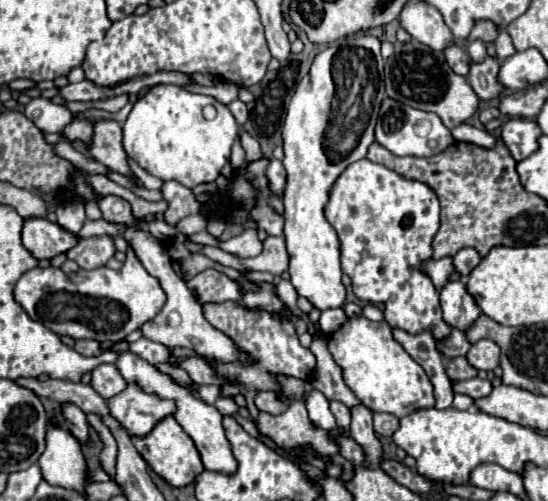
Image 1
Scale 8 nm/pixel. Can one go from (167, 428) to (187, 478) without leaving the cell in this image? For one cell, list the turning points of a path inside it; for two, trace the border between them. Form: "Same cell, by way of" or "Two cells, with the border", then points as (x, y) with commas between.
Same cell, by way of (175, 477)

